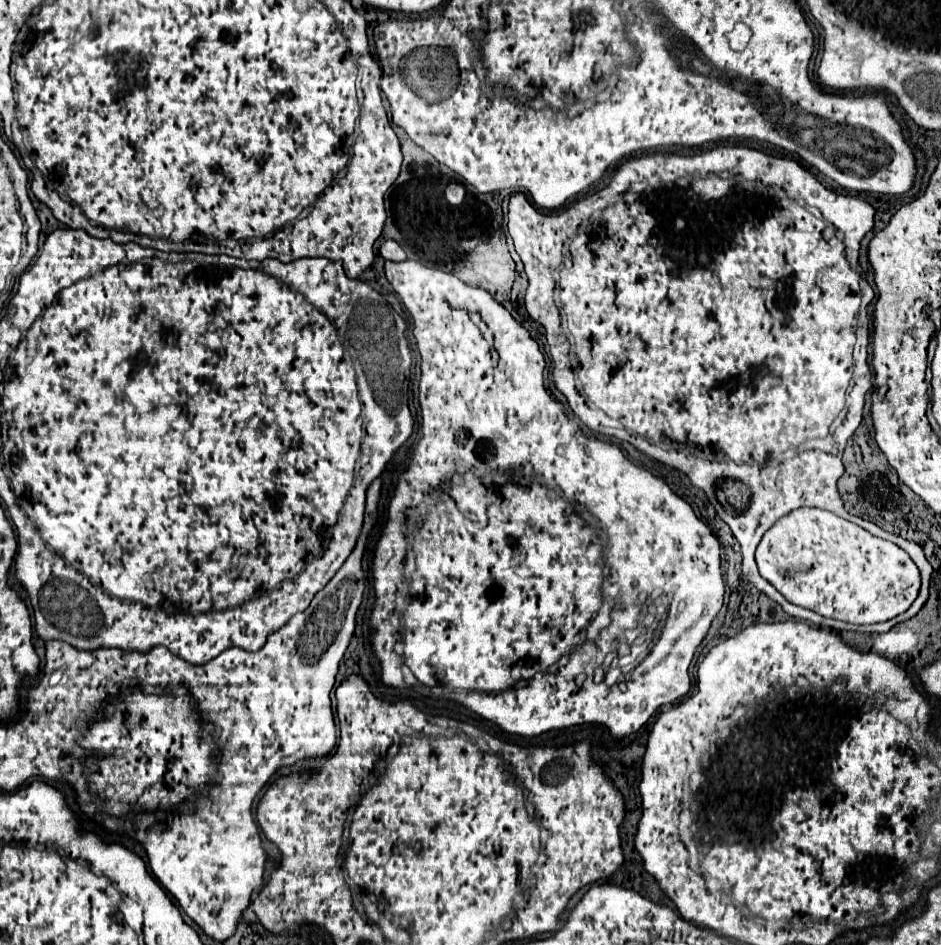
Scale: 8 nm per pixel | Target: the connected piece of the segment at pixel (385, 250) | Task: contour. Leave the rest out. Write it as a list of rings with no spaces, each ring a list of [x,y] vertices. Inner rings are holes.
[[[392,239],[382,241],[382,245],[380,245],[380,255],[382,255],[384,259],[388,259],[388,261],[406,261],[406,253],[404,253],[402,247],[400,247],[396,241],[392,241]]]

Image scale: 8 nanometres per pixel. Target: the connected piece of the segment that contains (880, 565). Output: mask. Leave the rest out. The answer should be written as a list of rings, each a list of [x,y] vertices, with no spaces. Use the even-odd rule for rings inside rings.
[[[814,507],[796,509],[776,521],[756,548],[756,563],[760,575],[790,603],[848,623],[892,619],[912,605],[920,587],[920,571],[904,549]]]

